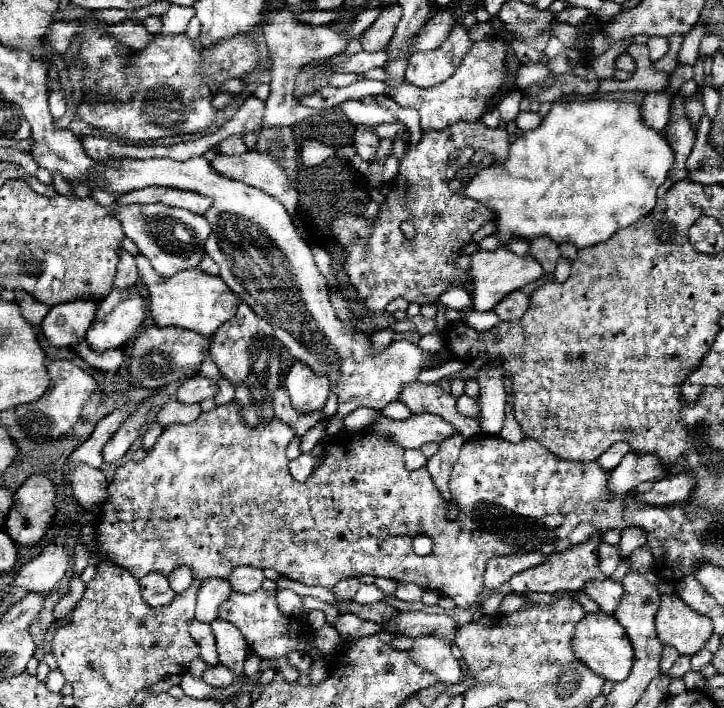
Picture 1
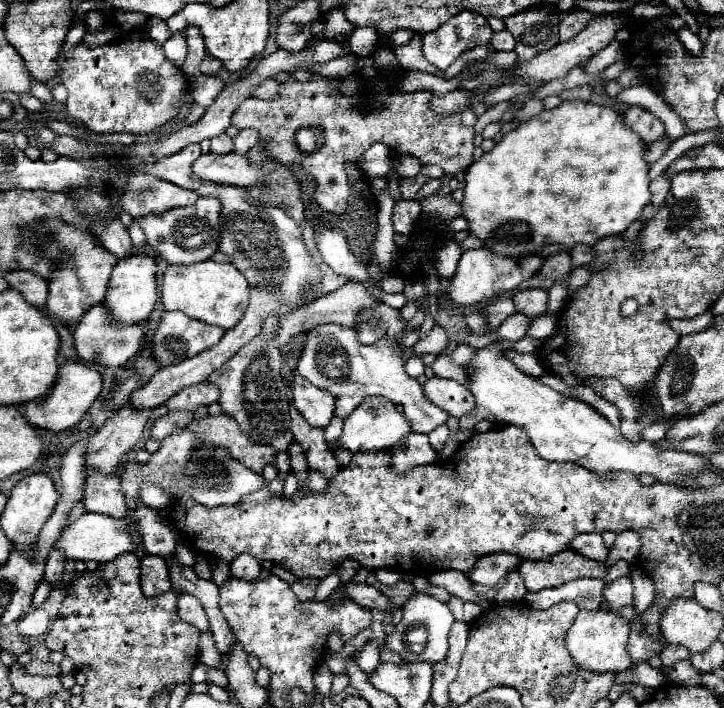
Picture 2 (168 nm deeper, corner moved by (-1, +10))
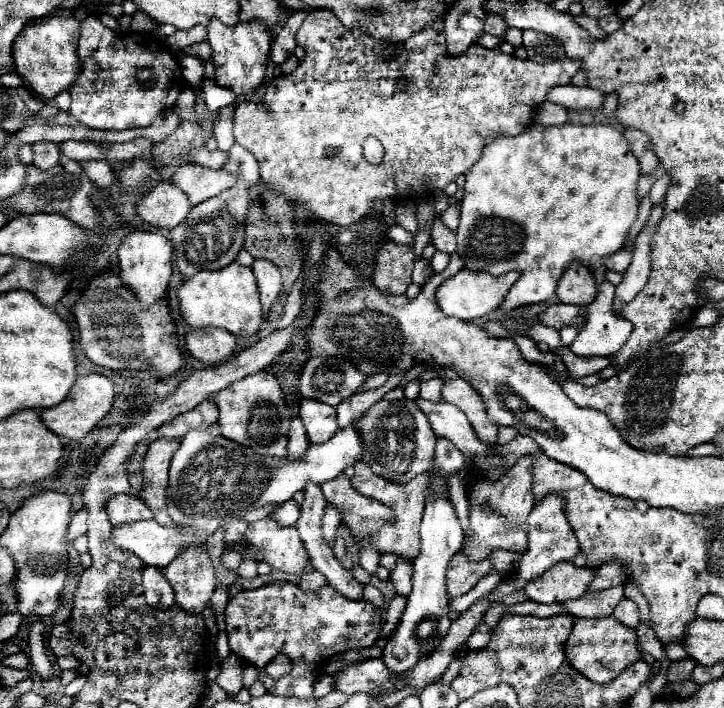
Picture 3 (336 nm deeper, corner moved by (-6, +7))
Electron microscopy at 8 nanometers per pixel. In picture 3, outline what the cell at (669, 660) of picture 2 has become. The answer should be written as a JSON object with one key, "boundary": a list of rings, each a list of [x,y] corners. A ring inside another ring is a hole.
{"boundary":[[[683,659],[683,661],[673,661],[667,665],[667,681],[669,683],[677,683],[677,681],[685,681],[691,677],[691,671],[697,663],[693,659]]]}

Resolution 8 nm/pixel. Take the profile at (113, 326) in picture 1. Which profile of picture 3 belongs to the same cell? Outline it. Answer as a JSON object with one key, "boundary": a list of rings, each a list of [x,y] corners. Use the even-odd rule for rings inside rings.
{"boundary":[[[131,231],[129,235],[123,237],[119,245],[119,275],[123,283],[129,283],[141,307],[151,307],[165,295],[173,267],[171,257],[173,257],[173,245],[165,235],[149,231]]]}

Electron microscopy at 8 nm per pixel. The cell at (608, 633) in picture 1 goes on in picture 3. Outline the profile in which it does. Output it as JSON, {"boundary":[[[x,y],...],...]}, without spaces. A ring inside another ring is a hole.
{"boundary":[[[615,617],[603,619],[575,619],[569,639],[565,641],[565,657],[573,669],[591,679],[593,683],[609,683],[625,667],[641,659],[637,649],[637,635],[629,627],[623,627]]]}

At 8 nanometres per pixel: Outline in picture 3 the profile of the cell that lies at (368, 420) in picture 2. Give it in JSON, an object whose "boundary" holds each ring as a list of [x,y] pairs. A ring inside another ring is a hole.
{"boundary":[[[353,427],[339,429],[327,443],[309,445],[303,457],[289,459],[289,457],[267,457],[257,455],[247,447],[241,447],[235,441],[223,439],[221,435],[211,435],[209,431],[189,431],[181,441],[179,449],[173,455],[171,469],[169,469],[169,489],[171,501],[187,515],[207,515],[207,517],[237,517],[239,511],[253,511],[267,503],[281,505],[289,501],[297,491],[305,491],[309,481],[323,485],[325,481],[335,479],[347,467],[355,465],[363,455],[363,445],[359,443],[359,433]]]}

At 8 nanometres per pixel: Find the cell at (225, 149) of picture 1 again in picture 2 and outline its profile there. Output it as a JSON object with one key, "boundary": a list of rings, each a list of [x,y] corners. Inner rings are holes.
{"boundary":[[[220,134],[220,136],[212,138],[212,152],[214,154],[228,154],[228,152],[232,152],[232,148],[234,148],[234,142],[228,134]]]}

